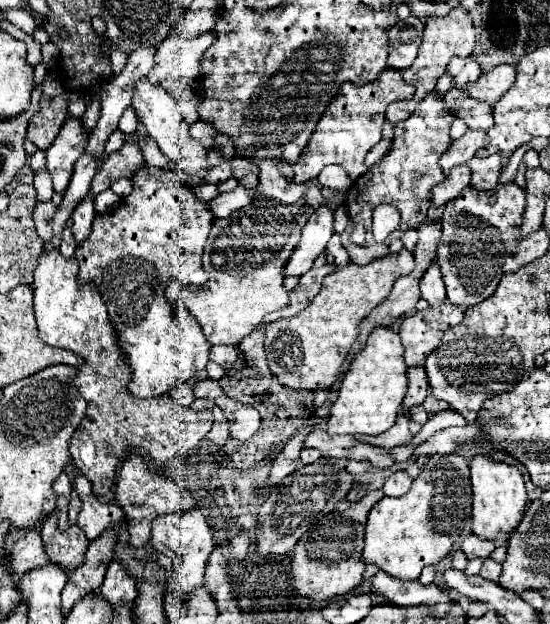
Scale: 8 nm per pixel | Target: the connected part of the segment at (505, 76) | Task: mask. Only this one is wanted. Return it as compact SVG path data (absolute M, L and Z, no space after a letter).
M510 64L494 66L492 70L484 72L476 82L472 82L468 86L468 94L474 100L480 100L480 102L486 102L492 106L510 90L510 86L514 84L514 76L516 76L514 66L510 66Z

